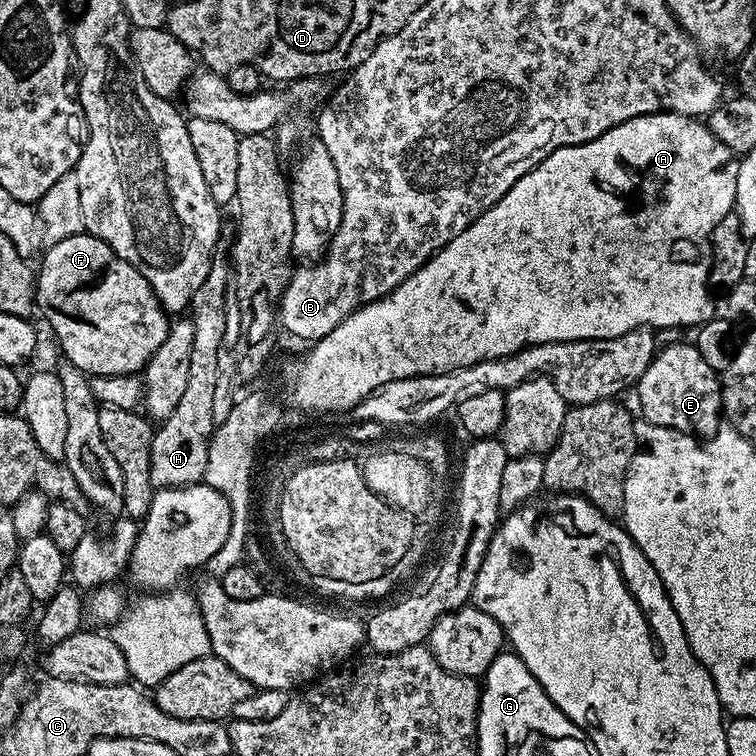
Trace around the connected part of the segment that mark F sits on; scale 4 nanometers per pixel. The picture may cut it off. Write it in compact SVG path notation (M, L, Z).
M81 234L62 238L62 242L47 249L40 272L35 277L35 303L44 311L56 340L60 343L63 359L78 366L89 376L110 374L136 374L147 364L148 359L166 342L170 327L169 313L164 311L152 287L130 262L118 258L106 242L96 236Z

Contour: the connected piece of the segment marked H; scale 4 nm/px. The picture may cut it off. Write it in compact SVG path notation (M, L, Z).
M223 255L212 257L206 282L194 290L190 319L194 326L194 347L190 350L190 378L174 414L155 429L150 450L150 482L153 489L173 490L187 484L196 486L203 481L208 465L208 444L214 425L210 418L214 399L214 382L218 382L218 350L226 330L226 302L230 299L230 264Z

